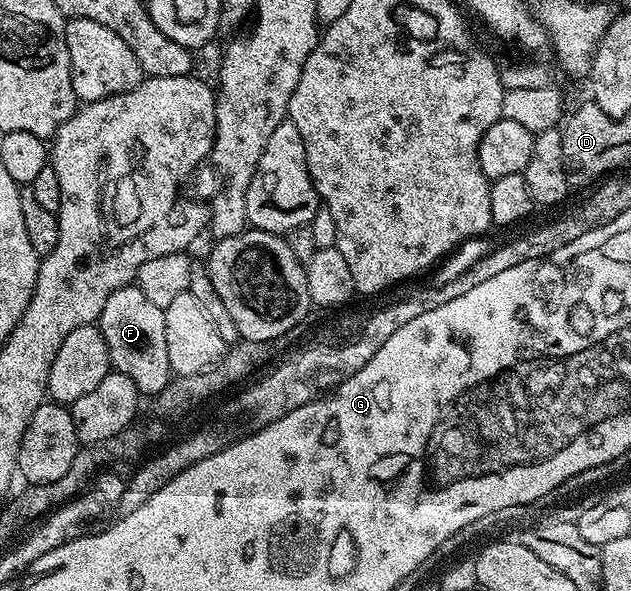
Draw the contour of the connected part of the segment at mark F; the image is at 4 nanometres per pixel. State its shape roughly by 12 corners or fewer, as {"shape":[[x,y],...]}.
{"shape":[[136,284],[96,324],[139,394],[172,379],[163,309]]}

